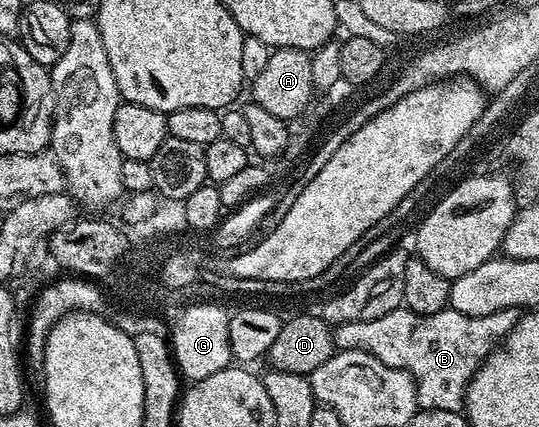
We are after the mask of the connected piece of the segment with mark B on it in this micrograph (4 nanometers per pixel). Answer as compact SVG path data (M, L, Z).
M509 307L488 317L468 317L449 309L431 315L417 315L405 309L384 313L372 321L348 321L333 328L339 351L372 353L384 365L407 371L414 378L421 410L462 411L466 390L480 365L518 324L519 312Z

